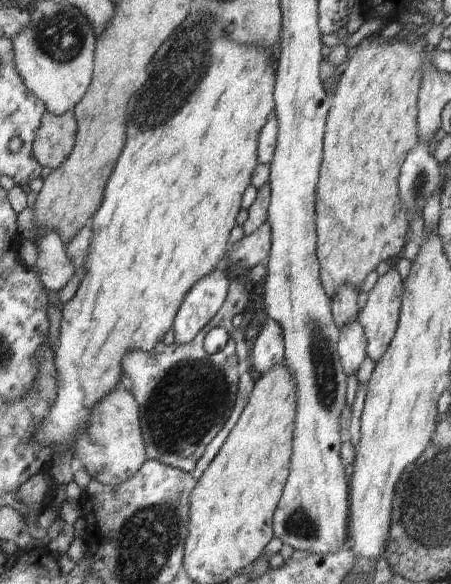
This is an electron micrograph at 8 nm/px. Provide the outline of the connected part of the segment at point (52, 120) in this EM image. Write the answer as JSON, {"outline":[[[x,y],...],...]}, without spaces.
{"outline":[[[46,111],[33,142],[33,157],[44,168],[58,168],[75,145],[77,120],[73,111],[61,115]]]}

